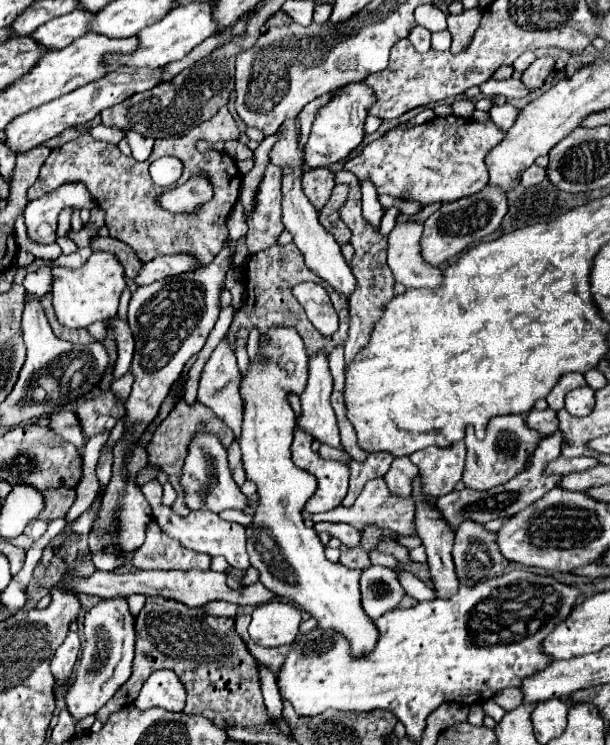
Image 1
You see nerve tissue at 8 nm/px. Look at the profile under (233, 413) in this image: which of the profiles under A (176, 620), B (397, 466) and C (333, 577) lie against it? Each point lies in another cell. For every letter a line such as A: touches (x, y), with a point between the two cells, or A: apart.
A: apart
B: apart
C: touches (243, 407)

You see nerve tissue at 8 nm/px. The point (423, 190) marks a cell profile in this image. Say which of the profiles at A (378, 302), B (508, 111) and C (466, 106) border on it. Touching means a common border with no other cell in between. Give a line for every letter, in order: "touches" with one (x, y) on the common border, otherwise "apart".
A: touches (353, 173)
B: touches (496, 125)
C: touches (460, 116)

